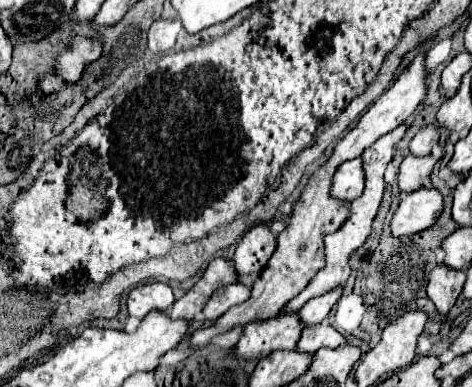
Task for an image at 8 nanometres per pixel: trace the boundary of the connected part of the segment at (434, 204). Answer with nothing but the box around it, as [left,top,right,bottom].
[390,188,442,238]

